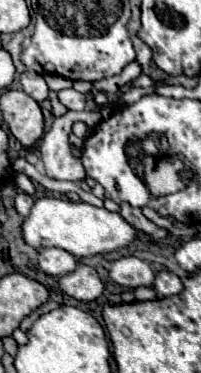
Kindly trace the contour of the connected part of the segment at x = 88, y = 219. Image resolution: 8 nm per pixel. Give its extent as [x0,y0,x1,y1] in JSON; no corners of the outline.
[22,198,138,258]

